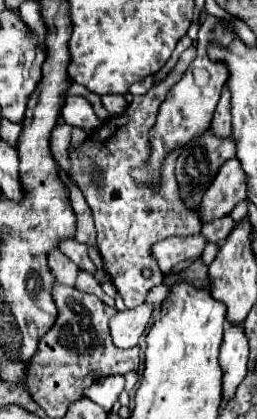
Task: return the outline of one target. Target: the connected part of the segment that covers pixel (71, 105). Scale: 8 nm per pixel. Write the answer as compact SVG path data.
M77 95L67 97L65 105L61 109L61 115L63 115L65 123L69 123L73 127L85 127L87 133L101 127L101 121L95 117L93 107L85 97L77 97Z

